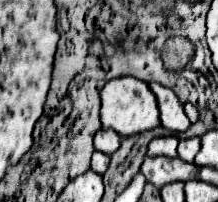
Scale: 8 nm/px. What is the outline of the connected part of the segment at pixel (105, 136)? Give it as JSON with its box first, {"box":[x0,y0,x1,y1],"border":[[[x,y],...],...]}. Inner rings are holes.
{"box":[95,129,121,155],"border":[[[99,129],[99,131],[95,133],[95,149],[97,149],[97,151],[103,151],[103,153],[113,155],[113,153],[119,149],[119,141],[121,141],[121,135],[117,135],[115,131]]]}

